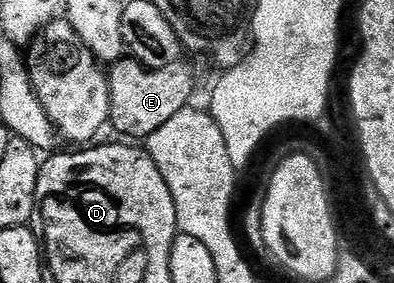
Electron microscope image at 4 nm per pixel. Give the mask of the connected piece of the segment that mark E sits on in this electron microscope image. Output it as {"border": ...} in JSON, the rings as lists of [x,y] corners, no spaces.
{"border":[[[123,57],[121,62],[113,63],[109,67],[110,82],[110,117],[109,125],[114,125],[115,135],[126,140],[144,140],[156,128],[161,128],[167,120],[172,120],[176,112],[187,109],[191,105],[190,97],[194,94],[194,70],[188,63],[176,60],[172,64],[164,64],[155,70],[147,70],[141,62],[133,57]]]}

